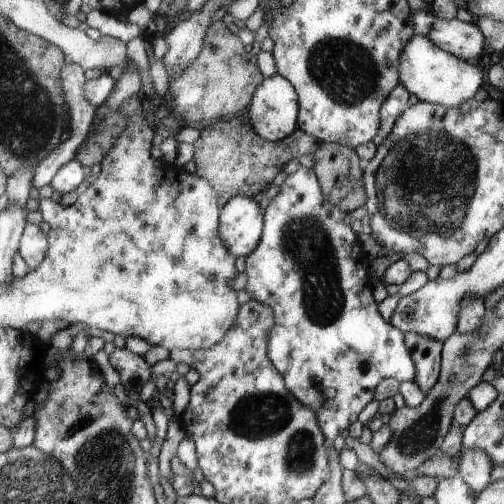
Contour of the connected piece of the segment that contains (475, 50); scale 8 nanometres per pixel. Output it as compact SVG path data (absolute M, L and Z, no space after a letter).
M435 17L428 38L436 46L451 52L458 58L466 62L474 62L482 56L484 52L483 31L478 30L478 25L474 23L465 23L460 20L444 20Z

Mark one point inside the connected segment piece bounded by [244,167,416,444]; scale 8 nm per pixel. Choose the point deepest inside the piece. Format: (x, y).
(330, 343)

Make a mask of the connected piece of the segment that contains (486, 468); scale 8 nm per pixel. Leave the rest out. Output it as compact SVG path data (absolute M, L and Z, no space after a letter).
M466 449L459 456L457 476L464 479L477 494L490 484L490 475L494 468L493 460L486 452L478 449Z

